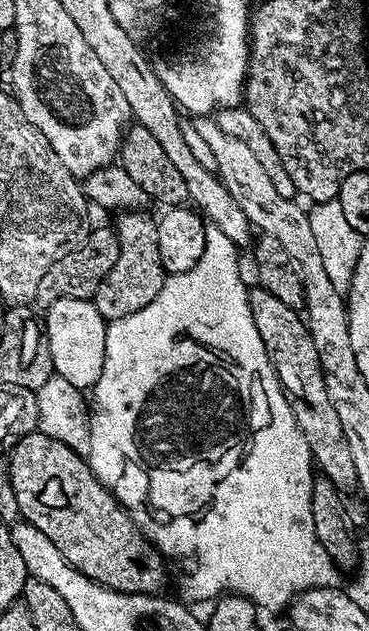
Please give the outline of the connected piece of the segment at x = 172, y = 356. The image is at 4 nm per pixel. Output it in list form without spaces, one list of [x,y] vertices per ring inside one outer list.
[[[207,226],[204,257],[188,273],[167,278],[152,305],[144,305],[140,313],[128,317],[111,319],[106,324],[104,345],[104,369],[94,383],[92,394],[91,453],[88,456],[94,475],[118,498],[118,502],[133,517],[134,524],[147,539],[178,570],[177,598],[187,605],[202,603],[205,599],[217,600],[227,593],[245,595],[259,608],[285,612],[302,591],[313,587],[333,587],[339,581],[339,568],[320,545],[316,529],[312,525],[312,485],[316,478],[316,467],[310,458],[308,441],[296,425],[296,417],[290,408],[290,400],[282,389],[278,374],[266,352],[264,341],[256,329],[256,321],[250,308],[250,291],[238,272],[239,248],[234,246],[218,227]]]

